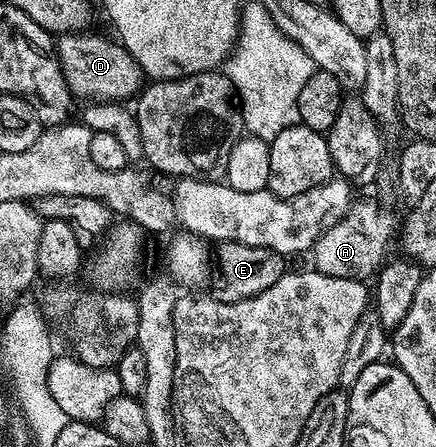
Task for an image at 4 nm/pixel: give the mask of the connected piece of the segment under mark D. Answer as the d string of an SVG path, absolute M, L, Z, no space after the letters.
M86 34L59 35L56 55L71 97L87 96L90 102L116 104L137 97L144 87L142 68L117 39L89 40Z

